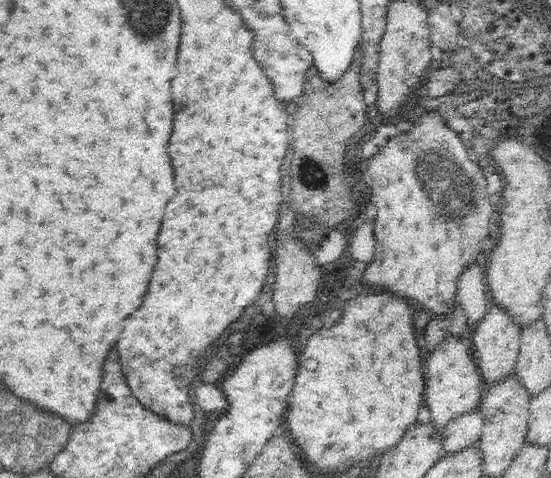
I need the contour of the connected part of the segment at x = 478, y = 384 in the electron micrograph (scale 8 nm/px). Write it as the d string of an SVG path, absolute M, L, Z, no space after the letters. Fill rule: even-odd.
M447 336L446 341L440 346L431 349L425 374L425 386L425 400L430 412L430 420L441 433L454 418L469 414L480 404L485 388L482 373L478 370L477 361L473 357L473 349L465 346L462 336L460 338Z

